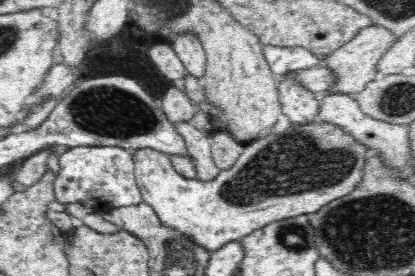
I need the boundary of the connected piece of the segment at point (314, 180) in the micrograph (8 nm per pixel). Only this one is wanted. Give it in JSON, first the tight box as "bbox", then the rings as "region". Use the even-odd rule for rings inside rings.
{"bbox":[132,71,368,252],"region":[[[293,71],[286,73],[279,81],[278,97],[282,112],[289,117],[292,125],[279,134],[268,132],[265,137],[244,144],[237,163],[229,170],[220,170],[217,178],[213,180],[203,182],[198,178],[181,176],[173,168],[167,153],[153,148],[137,149],[132,158],[138,187],[143,200],[153,207],[163,225],[177,229],[193,239],[197,245],[213,252],[224,247],[228,242],[241,240],[270,222],[299,215],[309,216],[321,210],[323,206],[327,206],[329,202],[353,192],[353,188],[363,178],[368,148],[339,125],[317,119],[319,95],[299,85]]]}

